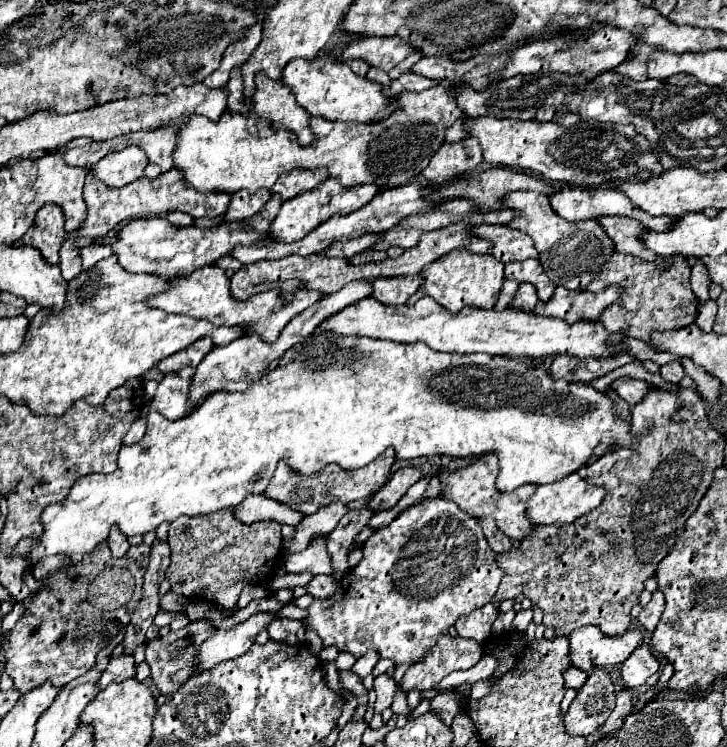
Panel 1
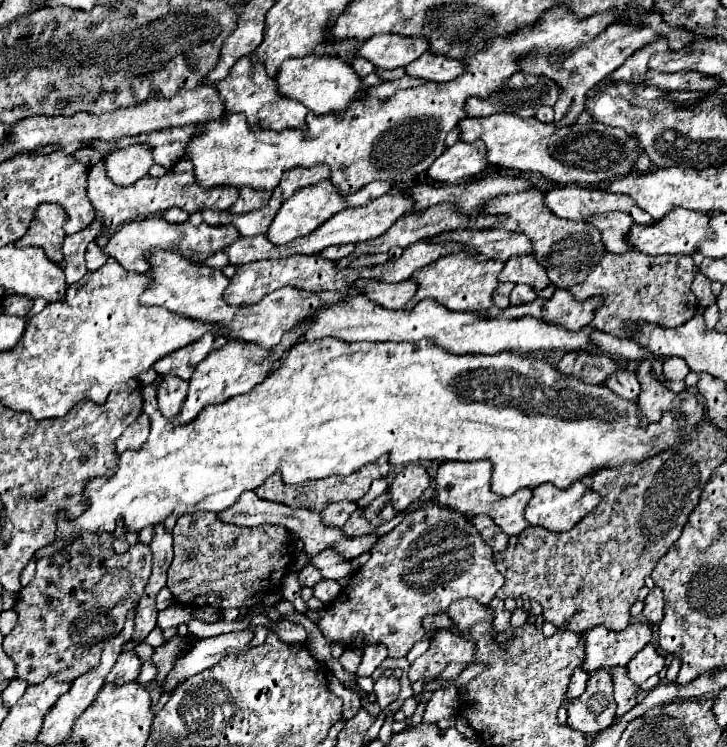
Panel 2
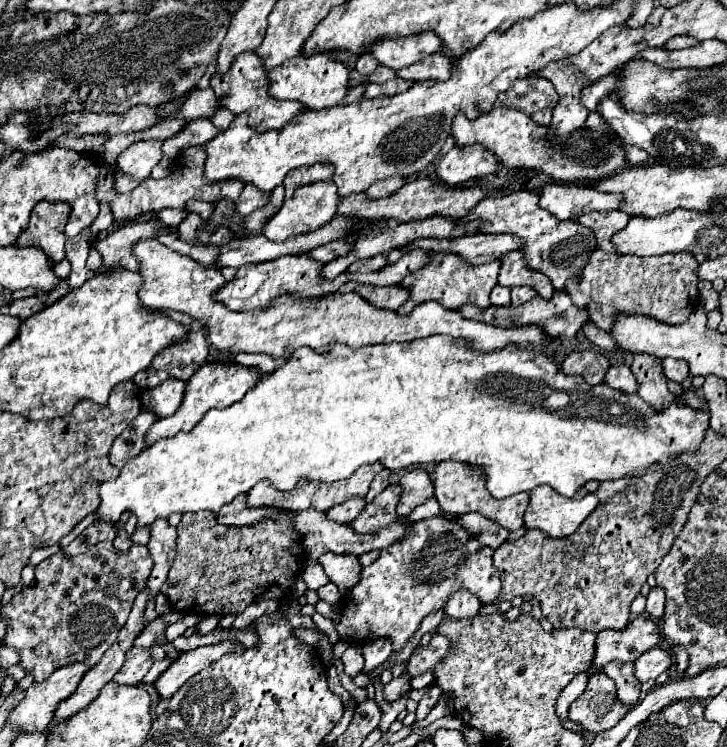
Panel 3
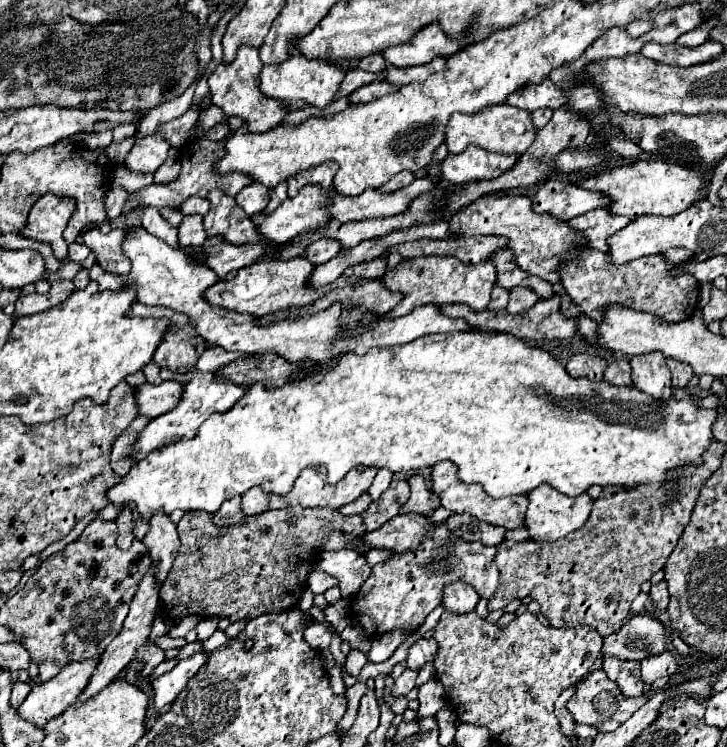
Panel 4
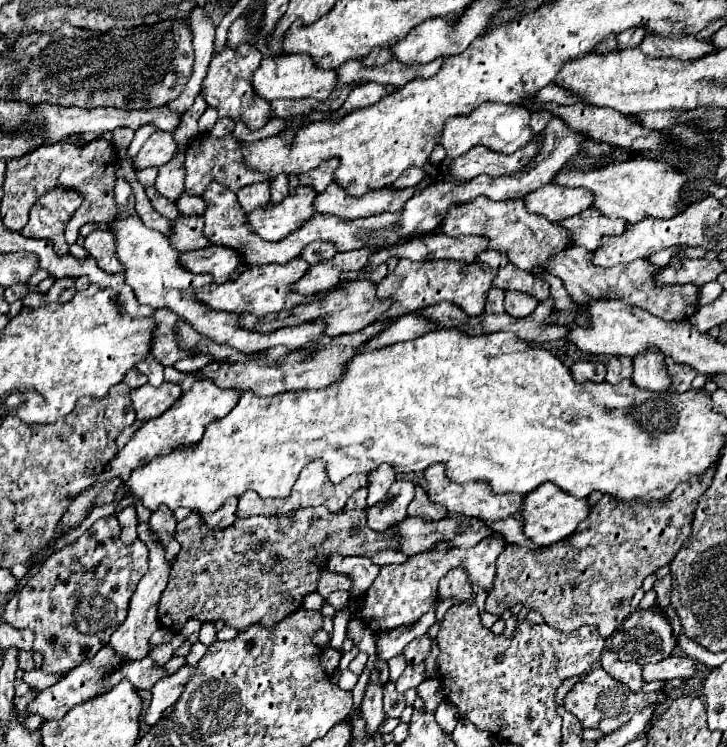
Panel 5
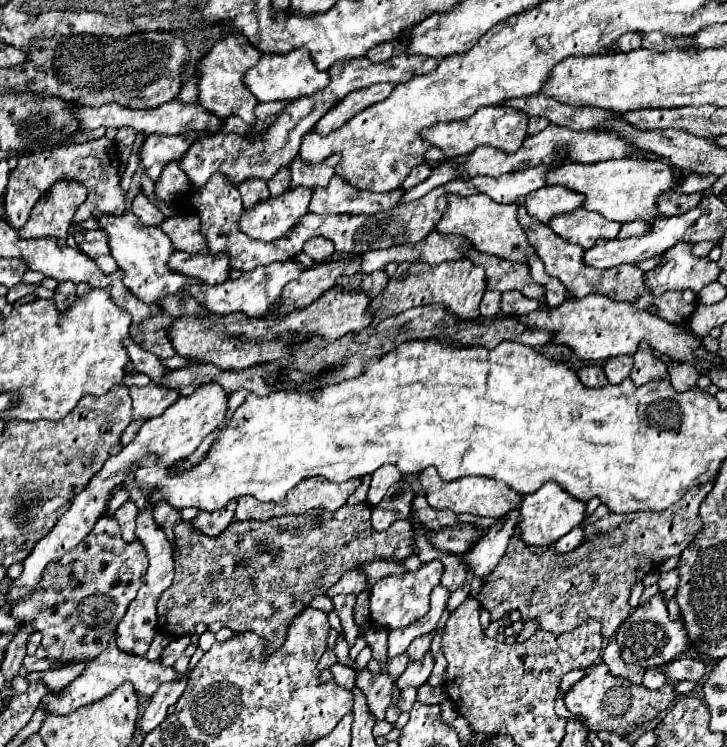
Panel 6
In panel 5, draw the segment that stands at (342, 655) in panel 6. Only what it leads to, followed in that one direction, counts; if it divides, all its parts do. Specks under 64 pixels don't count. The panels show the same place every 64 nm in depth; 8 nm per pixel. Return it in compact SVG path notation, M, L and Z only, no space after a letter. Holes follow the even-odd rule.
M348 606L344 610L338 610L336 616L334 616L334 632L332 632L330 646L336 648L338 652L342 652L342 642L346 638L346 626L348 626L350 618L352 618L352 612L350 612Z

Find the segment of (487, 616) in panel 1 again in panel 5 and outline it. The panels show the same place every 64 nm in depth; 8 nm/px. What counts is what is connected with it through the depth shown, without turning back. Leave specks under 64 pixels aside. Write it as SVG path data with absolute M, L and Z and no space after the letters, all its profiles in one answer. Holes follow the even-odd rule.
M454 568L452 572L448 572L438 586L438 594L442 598L450 598L454 600L454 604L462 604L462 602L474 602L476 594L472 590L472 584L468 582L468 576L464 572L460 572L460 568Z

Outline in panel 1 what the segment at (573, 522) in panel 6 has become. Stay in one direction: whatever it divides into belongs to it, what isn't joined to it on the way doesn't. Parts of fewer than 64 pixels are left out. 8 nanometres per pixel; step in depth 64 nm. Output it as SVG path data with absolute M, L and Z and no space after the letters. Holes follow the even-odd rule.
M572 472L572 476L564 476L564 480L556 480L552 484L538 486L534 496L526 504L526 514L528 514L532 524L556 524L556 526L562 526L562 524L570 524L578 516L584 516L590 510L594 510L604 500L604 496L606 496L604 488L594 486L588 480L580 478L576 472Z

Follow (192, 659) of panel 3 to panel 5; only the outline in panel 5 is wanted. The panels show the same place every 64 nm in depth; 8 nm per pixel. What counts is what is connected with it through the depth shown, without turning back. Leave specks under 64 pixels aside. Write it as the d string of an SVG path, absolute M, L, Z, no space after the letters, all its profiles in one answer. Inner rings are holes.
M184 664L176 674L170 674L164 680L158 680L154 684L152 702L150 702L150 708L148 708L146 716L144 716L144 720L150 726L154 726L162 718L162 712L180 698L186 682L192 678L192 672L196 672L196 664L194 666Z

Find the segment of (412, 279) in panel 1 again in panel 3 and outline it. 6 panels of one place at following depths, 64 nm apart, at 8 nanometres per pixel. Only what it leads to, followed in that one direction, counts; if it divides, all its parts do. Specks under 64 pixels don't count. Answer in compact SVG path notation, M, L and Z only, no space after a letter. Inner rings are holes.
M358 282L344 284L340 292L358 292L372 306L386 308L386 310L398 310L410 298L410 290L404 286L372 286L372 284L358 284Z

